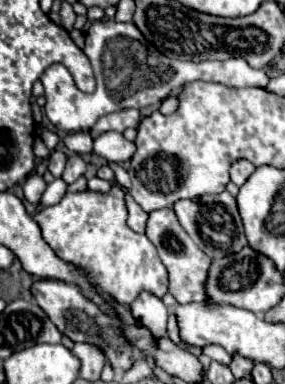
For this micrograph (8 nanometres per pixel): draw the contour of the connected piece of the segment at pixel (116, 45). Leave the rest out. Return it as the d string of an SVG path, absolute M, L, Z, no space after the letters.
M103 18L91 24L85 34L85 52L93 66L97 88L95 92L87 94L81 92L73 84L71 72L63 64L49 66L41 82L45 86L45 114L57 130L63 132L89 132L97 118L127 110L127 108L145 108L165 100L171 92L181 90L183 84L203 80L203 82L217 82L229 88L243 88L243 86L259 86L265 88L269 76L263 70L249 68L243 58L229 58L223 62L181 62L169 60L157 48L153 48L145 36L141 36L139 28L133 22L117 22L113 18Z

